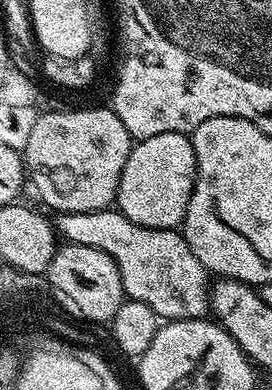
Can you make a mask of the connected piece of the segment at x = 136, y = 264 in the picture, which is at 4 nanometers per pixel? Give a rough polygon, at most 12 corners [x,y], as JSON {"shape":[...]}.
{"shape":[[118,210],[65,212],[66,243],[113,258],[126,299],[164,321],[210,313],[182,231]]}

